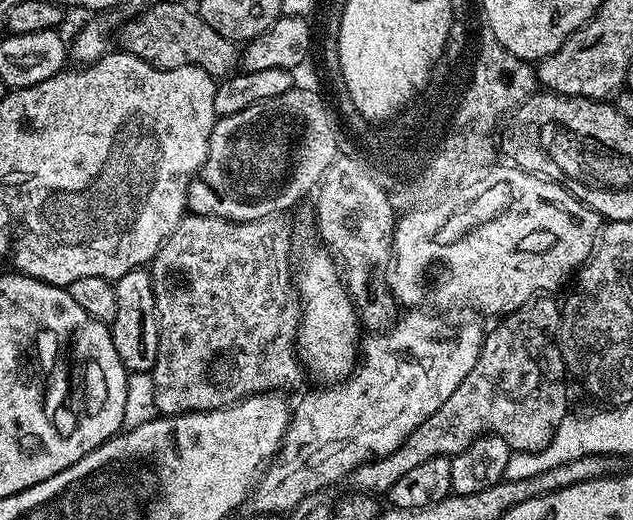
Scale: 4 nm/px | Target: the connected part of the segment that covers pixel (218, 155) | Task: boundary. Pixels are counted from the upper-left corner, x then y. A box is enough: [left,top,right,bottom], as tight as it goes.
[185,87,339,221]

